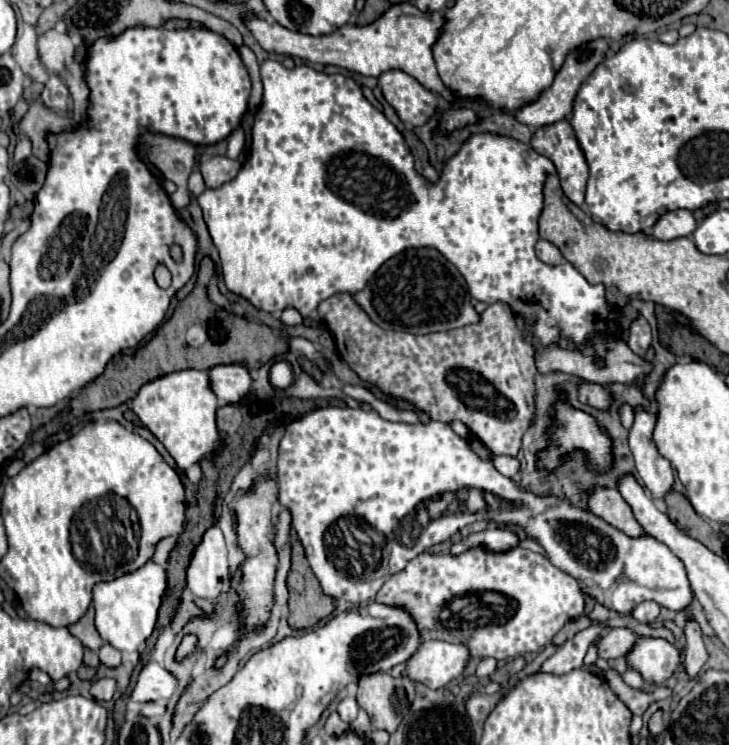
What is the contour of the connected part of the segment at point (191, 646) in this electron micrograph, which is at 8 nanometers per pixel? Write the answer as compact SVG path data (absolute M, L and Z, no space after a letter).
M185 634L183 636L183 640L181 640L181 644L179 644L179 648L177 648L177 654L175 654L175 660L177 662L183 662L189 654L193 654L195 650L197 650L197 636L195 634Z

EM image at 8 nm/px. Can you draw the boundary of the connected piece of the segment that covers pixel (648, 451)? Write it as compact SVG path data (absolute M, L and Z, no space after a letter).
M643 408L635 410L635 422L629 430L629 446L635 456L637 472L645 484L645 488L651 492L655 500L665 498L673 490L673 468L669 460L665 460L653 442L653 428L655 428L655 414L645 412Z

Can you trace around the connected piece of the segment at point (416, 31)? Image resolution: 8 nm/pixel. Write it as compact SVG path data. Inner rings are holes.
M401 2L401 4L393 4L387 12L383 12L375 22L367 26L345 24L333 34L317 36L317 38L287 30L279 26L277 22L267 22L265 18L259 18L253 14L245 18L245 26L251 30L255 40L267 52L297 56L297 58L303 58L307 62L317 62L317 64L341 66L361 76L379 76L381 72L399 68L407 72L409 76L417 78L425 88L437 92L447 102L455 100L455 96L443 86L437 74L435 62L433 62L433 54L431 54L431 44L437 40L437 34L441 32L441 26L443 26L443 12L433 12L429 16L417 10L411 2Z

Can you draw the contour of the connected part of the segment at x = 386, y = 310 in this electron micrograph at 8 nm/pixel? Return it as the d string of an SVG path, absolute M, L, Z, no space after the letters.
M409 248L389 258L363 290L355 294L357 304L377 326L411 334L453 330L479 322L479 312L471 306L467 284L459 270L435 248Z

